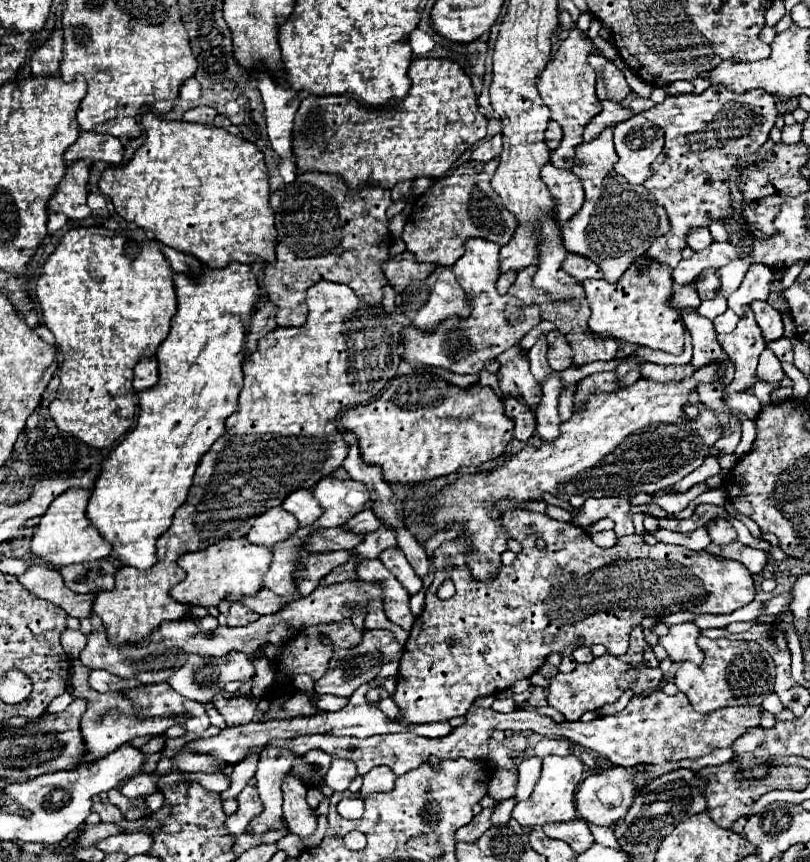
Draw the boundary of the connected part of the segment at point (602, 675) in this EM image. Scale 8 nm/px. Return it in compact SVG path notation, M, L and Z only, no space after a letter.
M607 653L603 657L597 657L589 665L579 663L575 667L575 671L571 671L571 673L557 673L551 679L547 703L553 709L557 709L559 713L563 713L567 721L579 721L583 713L599 709L599 707L603 707L607 703L617 701L629 689L629 683L635 677L637 677L637 671L631 665L627 665L621 659L617 659L617 657L613 657L613 655Z

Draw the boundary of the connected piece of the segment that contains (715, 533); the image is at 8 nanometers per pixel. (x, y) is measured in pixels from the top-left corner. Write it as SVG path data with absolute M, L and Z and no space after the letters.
M725 519L709 521L705 527L707 527L707 533L711 535L711 541L713 541L715 545L727 545L727 543L733 543L733 541L737 539L735 529L733 529L731 523L725 521Z

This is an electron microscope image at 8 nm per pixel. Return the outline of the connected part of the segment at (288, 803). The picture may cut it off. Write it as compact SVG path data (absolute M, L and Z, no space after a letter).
M285 775L283 779L283 817L291 833L299 835L301 839L313 835L317 827L317 815L307 805L305 795L307 787L301 779L293 779L293 775Z

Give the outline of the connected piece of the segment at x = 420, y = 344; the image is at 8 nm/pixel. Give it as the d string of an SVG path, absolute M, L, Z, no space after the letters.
M469 239L465 243L463 257L453 265L457 281L469 295L469 317L447 319L441 327L437 327L437 331L433 331L433 335L425 335L425 331L417 331L413 325L403 329L403 359L413 369L435 367L451 373L481 373L489 359L495 359L501 351L507 351L513 343L519 343L537 323L541 323L541 311L537 305L521 307L517 299L497 293L497 279L501 275L499 249L501 247L493 241Z

